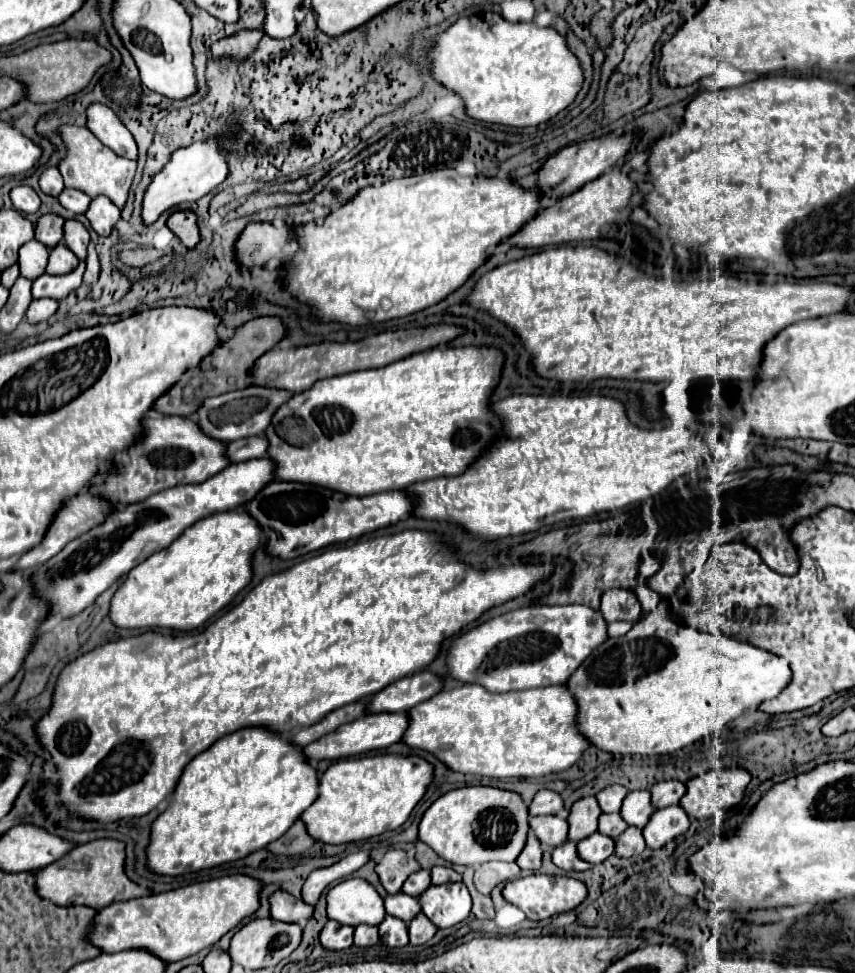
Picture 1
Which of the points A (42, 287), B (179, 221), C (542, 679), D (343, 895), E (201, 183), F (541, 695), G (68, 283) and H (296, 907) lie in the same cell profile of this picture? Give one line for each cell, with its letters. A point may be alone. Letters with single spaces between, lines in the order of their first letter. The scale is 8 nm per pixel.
A G
B
C
D
E
F
H

